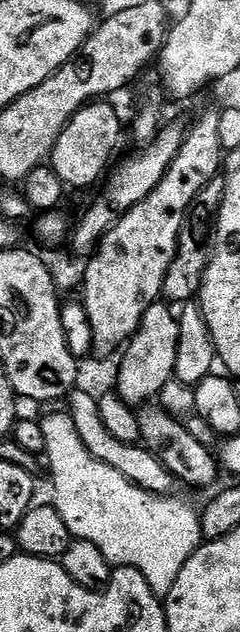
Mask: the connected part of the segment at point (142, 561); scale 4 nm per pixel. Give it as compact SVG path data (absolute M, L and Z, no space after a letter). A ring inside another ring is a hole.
M70 412L51 413L39 421L41 435L45 435L43 453L47 457L47 465L51 468L51 489L55 492L53 506L65 521L68 531L76 541L88 541L105 555L112 567L133 567L145 575L149 587L155 596L165 599L169 591L173 591L173 583L177 583L177 575L181 575L181 567L204 544L199 513L191 505L186 505L176 495L160 495L150 493L137 487L121 471L113 471L109 463L101 463L81 443L77 435L77 427L73 423Z

